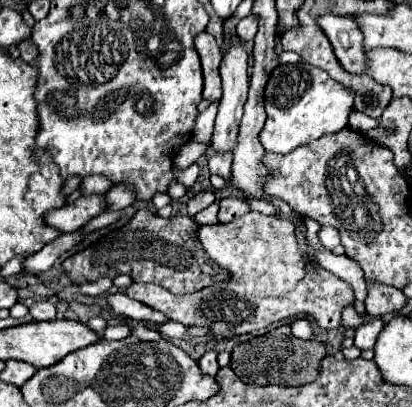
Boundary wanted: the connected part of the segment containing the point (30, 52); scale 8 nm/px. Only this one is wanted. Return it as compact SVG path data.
M25 40L25 42L19 44L17 48L19 48L19 52L21 52L21 58L23 58L27 64L35 64L35 60L37 60L37 56L39 56L39 50L37 50L37 46L35 46L31 40Z

